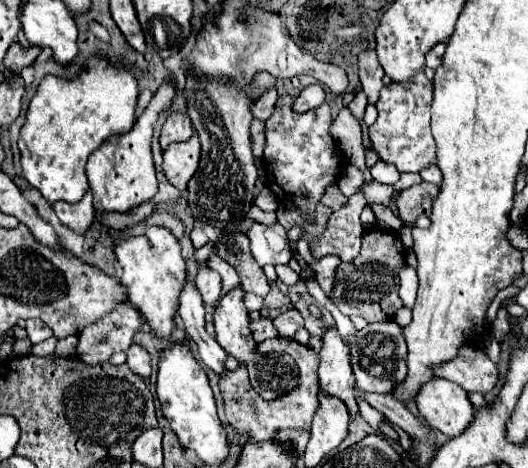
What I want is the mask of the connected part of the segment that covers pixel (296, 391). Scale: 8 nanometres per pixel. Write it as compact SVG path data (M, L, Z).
M282 337L262 341L256 347L256 351L260 355L266 355L270 351L282 351L282 353L292 355L294 361L296 361L296 365L298 365L298 369L300 369L298 385L290 393L286 393L286 395L282 395L282 397L274 399L274 401L264 401L254 391L254 387L250 385L246 365L240 365L236 371L222 373L220 375L220 393L224 397L228 423L234 427L234 431L244 433L244 435L250 435L246 427L254 427L252 435L250 435L254 441L262 441L262 433L258 433L260 431L258 427L270 427L270 435L264 437L264 439L272 439L274 427L276 427L276 431L278 429L302 429L302 431L310 433L312 431L312 417L314 417L314 413L318 409L318 363L320 363L320 355L316 351L312 351L308 345L300 345L294 339L282 339Z

